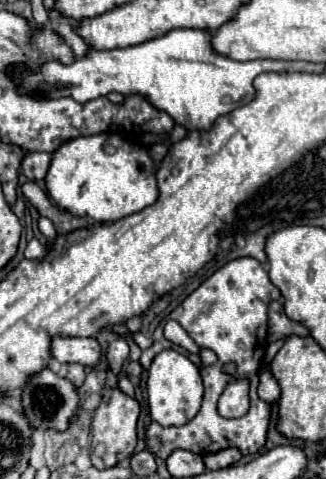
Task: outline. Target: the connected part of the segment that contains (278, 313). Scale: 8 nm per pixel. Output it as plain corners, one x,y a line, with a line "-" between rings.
273,301
269,305
269,331
267,333
269,333
269,341
277,341
289,335
299,335
299,337
309,335
309,331
301,323
295,323
285,315
283,303
279,301

